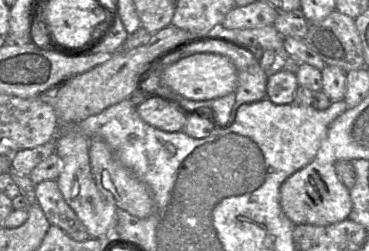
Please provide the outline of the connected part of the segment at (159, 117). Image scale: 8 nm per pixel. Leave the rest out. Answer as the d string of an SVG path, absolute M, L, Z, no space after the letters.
M157 98L145 100L137 112L143 121L165 132L181 132L187 121L172 104Z

